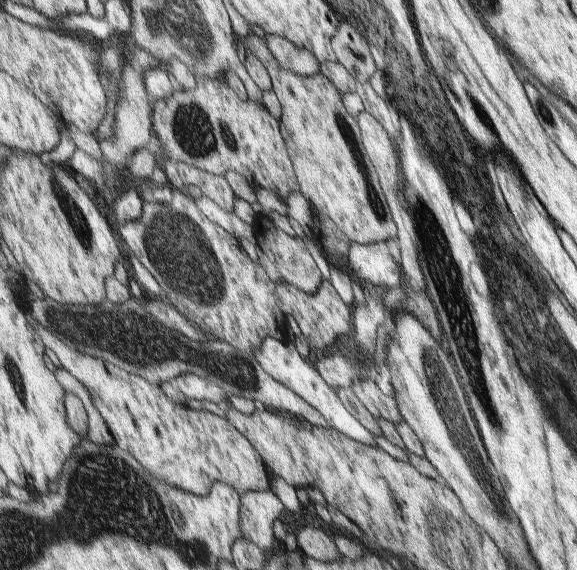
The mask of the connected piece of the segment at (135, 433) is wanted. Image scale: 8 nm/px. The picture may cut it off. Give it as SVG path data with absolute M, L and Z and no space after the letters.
M42 329L41 337L59 356L65 369L89 389L116 444L135 454L154 476L198 496L212 494L216 482L236 487L240 494L271 488L262 457L230 419L207 409L192 410L184 403L174 402L164 392L163 385L130 374L102 358L78 352L48 329Z

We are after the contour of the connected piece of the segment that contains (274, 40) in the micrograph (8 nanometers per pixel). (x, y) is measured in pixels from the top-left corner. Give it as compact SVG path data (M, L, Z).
M266 35L266 46L270 48L272 56L284 70L297 70L302 75L315 75L320 71L321 64L310 50L294 46L290 40L281 36Z

